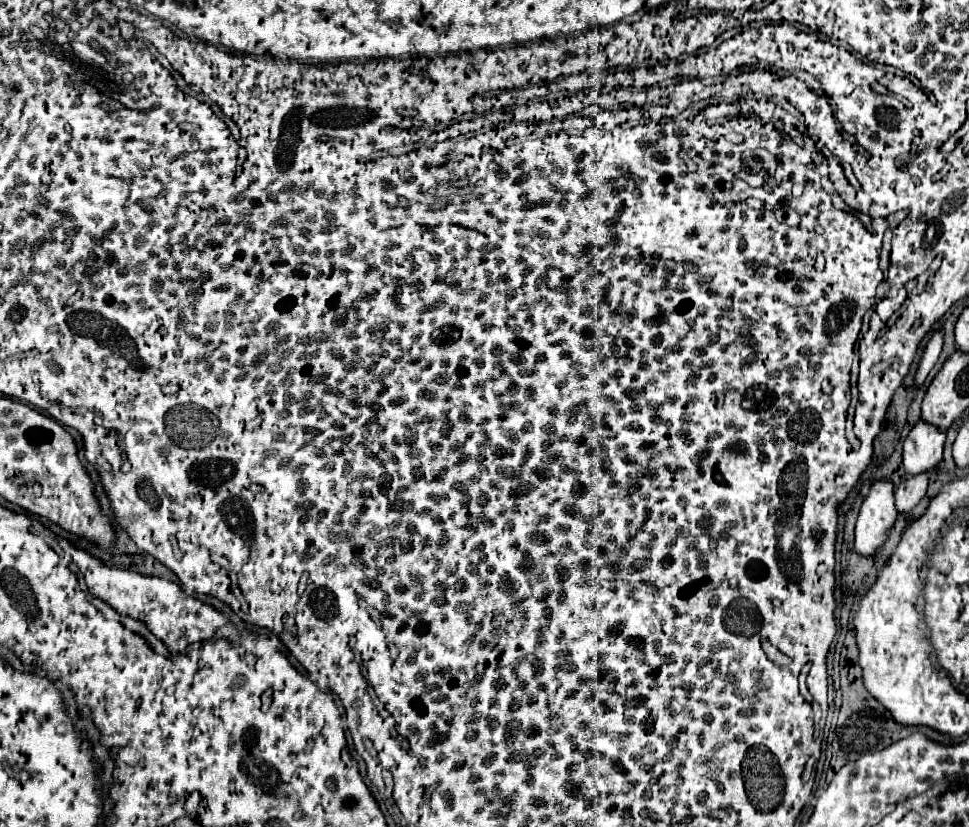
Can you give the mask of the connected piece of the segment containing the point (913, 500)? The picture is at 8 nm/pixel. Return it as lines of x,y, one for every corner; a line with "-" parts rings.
927,474
905,476
895,492
895,508
899,514
909,514
921,502
921,498
927,494
927,480

